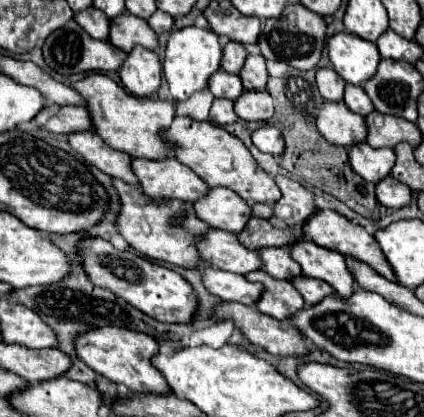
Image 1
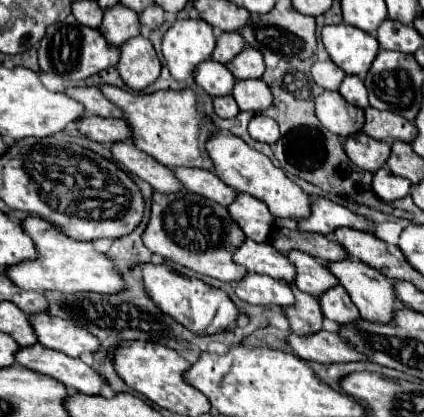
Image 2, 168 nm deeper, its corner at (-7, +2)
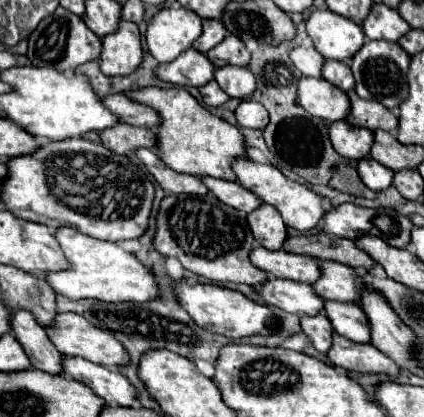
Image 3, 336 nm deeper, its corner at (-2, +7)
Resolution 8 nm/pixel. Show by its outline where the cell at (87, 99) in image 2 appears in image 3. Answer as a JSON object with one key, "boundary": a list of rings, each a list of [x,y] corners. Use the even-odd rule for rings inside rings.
{"boundary":[[[111,94],[103,100],[103,104],[115,112],[125,124],[131,124],[131,126],[141,126],[141,128],[157,128],[161,124],[161,118],[159,114],[145,106],[145,104],[139,104],[123,94]]]}

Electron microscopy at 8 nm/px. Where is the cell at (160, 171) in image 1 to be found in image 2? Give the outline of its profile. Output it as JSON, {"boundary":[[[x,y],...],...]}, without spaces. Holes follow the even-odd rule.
{"boundary":[[[176,167],[174,177],[184,185],[186,191],[198,193],[210,201],[216,201],[220,205],[228,205],[234,197],[236,191],[232,191],[222,179],[218,179],[212,171],[208,169],[198,169],[198,167]]]}

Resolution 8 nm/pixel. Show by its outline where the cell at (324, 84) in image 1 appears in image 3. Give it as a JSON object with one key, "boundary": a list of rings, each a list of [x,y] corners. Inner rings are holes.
{"boundary":[[[297,46],[289,52],[289,58],[293,66],[303,74],[303,76],[319,76],[321,66],[323,66],[323,56],[315,48],[303,48]]]}

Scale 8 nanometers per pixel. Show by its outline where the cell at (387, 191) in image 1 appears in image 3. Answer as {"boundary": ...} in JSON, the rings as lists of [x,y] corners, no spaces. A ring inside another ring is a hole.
{"boundary":[[[361,158],[357,162],[357,172],[363,184],[375,192],[389,188],[393,180],[393,170],[387,170],[383,164],[379,164],[373,158]]]}

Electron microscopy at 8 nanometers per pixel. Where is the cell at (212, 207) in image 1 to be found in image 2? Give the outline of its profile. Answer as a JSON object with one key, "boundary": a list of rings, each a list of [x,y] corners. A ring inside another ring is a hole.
{"boundary":[[[240,193],[228,205],[228,213],[248,239],[252,239],[252,241],[268,241],[270,239],[274,219],[262,201],[250,197],[248,193]]]}

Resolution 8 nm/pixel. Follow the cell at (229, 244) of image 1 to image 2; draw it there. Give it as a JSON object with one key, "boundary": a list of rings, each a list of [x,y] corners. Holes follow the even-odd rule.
{"boundary":[[[244,239],[244,243],[234,251],[232,259],[246,267],[248,273],[262,273],[274,279],[284,279],[292,283],[294,269],[284,253],[272,249],[270,243],[256,243],[252,239]]]}

